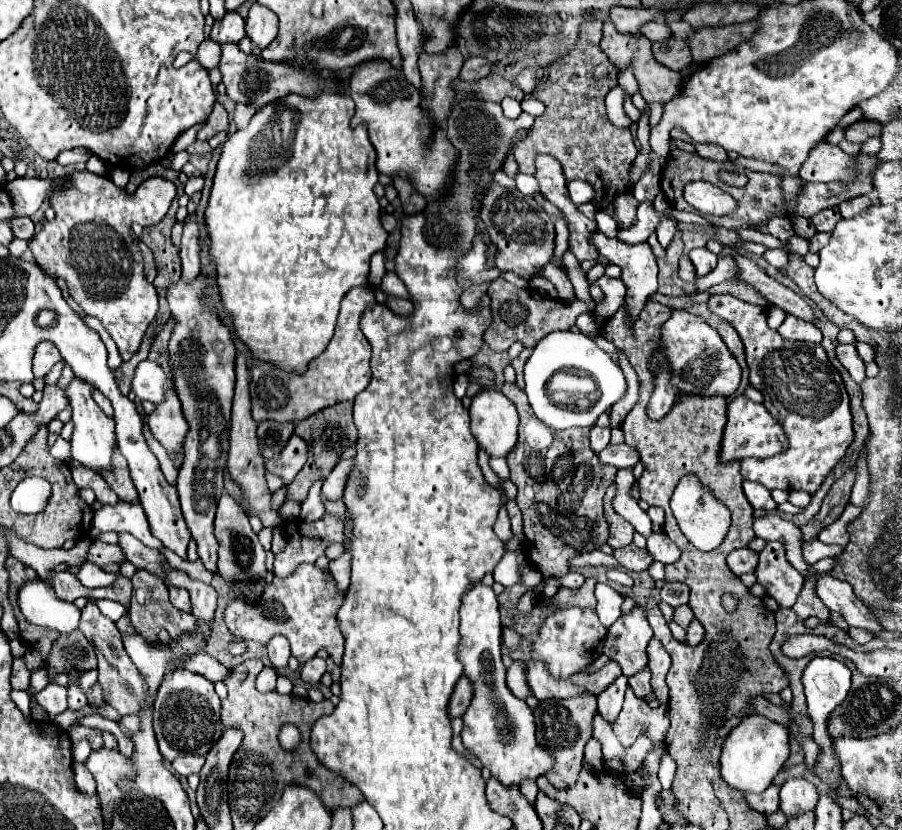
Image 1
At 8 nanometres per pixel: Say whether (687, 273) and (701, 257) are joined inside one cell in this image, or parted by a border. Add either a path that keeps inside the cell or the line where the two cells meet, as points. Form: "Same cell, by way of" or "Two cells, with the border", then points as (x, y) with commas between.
Two cells, with the border (687, 254), (690, 257), (690, 260), (692, 261), (694, 268), (696, 269), (697, 277)

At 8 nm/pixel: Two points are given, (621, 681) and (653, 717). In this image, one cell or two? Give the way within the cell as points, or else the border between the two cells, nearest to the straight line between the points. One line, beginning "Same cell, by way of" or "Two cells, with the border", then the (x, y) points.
Two cells, with the border (609, 727), (611, 725), (614, 725), (614, 722), (618, 719), (618, 716), (620, 715), (620, 712), (622, 711), (624, 705), (626, 690), (629, 687)

